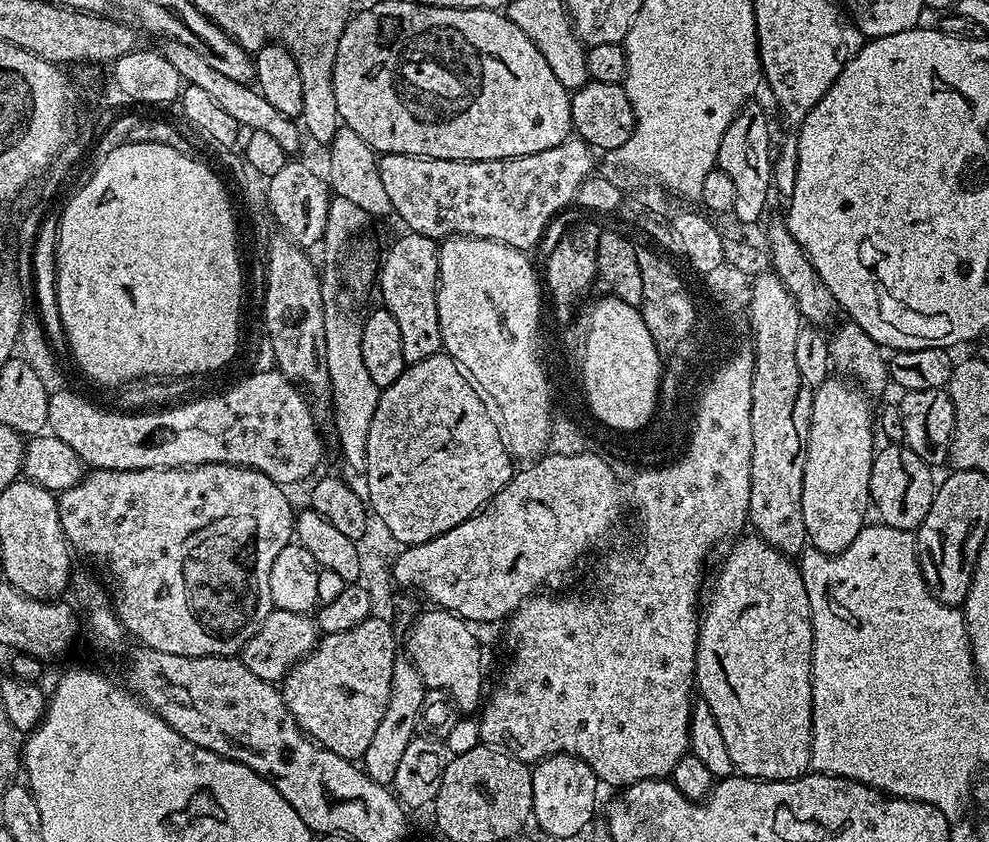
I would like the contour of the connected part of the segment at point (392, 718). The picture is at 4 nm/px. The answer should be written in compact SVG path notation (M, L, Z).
M397 659L386 714L382 714L382 722L378 722L378 730L374 730L374 739L370 742L362 761L364 772L374 782L391 785L394 770L398 770L398 761L402 759L406 746L410 746L412 737L417 735L425 691L424 680L416 669L410 666L407 659Z

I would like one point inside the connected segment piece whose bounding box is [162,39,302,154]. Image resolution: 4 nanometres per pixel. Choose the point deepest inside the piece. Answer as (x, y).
(245, 104)

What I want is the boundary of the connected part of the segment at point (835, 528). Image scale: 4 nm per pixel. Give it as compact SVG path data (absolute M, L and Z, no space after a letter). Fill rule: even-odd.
M829 378L812 393L812 417L802 478L802 518L806 522L808 544L820 552L825 552L827 556L836 556L842 550L846 550L846 546L850 546L854 538L858 538L860 531L866 527L864 515L870 512L868 491L874 455L874 447L872 448L874 412L864 405L863 399L865 400L865 397L844 378Z

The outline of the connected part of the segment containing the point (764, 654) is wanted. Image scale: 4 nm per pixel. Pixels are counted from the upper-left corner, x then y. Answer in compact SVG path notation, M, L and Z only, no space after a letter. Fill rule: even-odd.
M759 534L748 535L741 535L731 545L733 548L729 550L728 557L721 562L720 569L716 572L716 581L713 582L712 589L709 592L707 589L706 603L699 613L700 633L696 643L694 684L700 692L699 695L710 706L710 710L714 710L714 718L718 718L718 727L722 729L722 739L726 742L726 750L730 750L733 769L739 775L751 776L753 780L796 780L809 771L812 763L812 615L810 614L810 598L806 598L806 586L802 582L802 574L797 561L774 550L774 546L770 546Z

